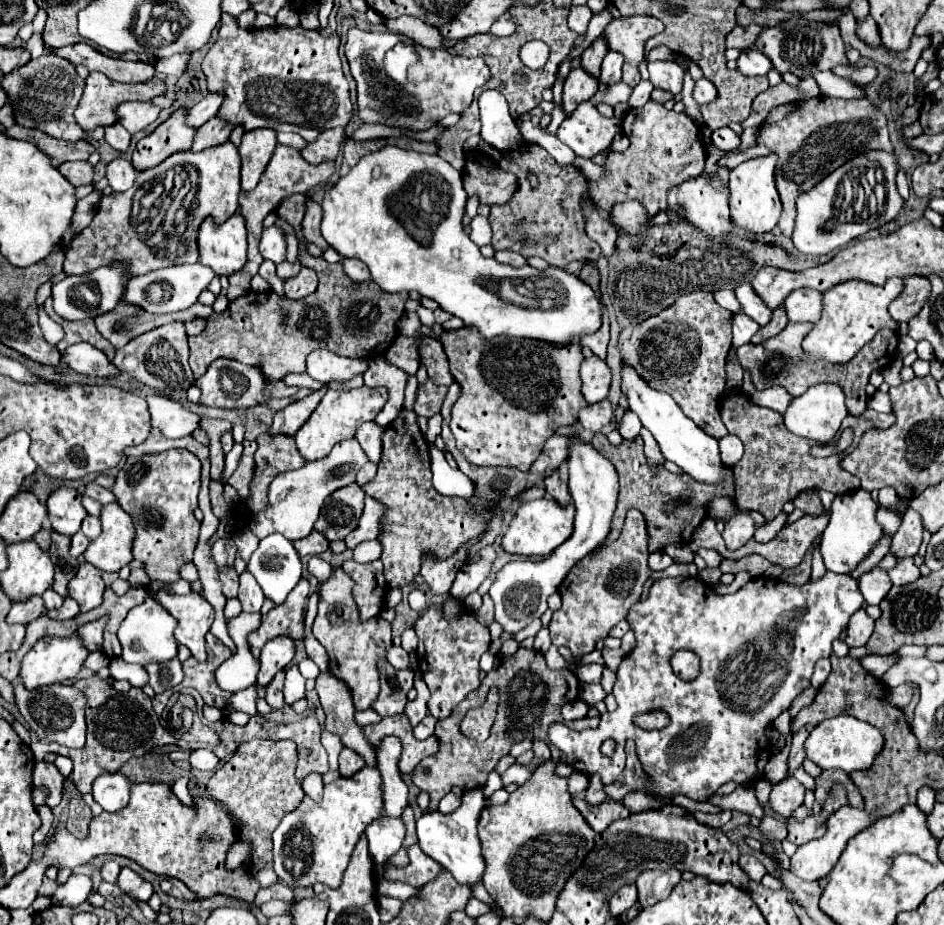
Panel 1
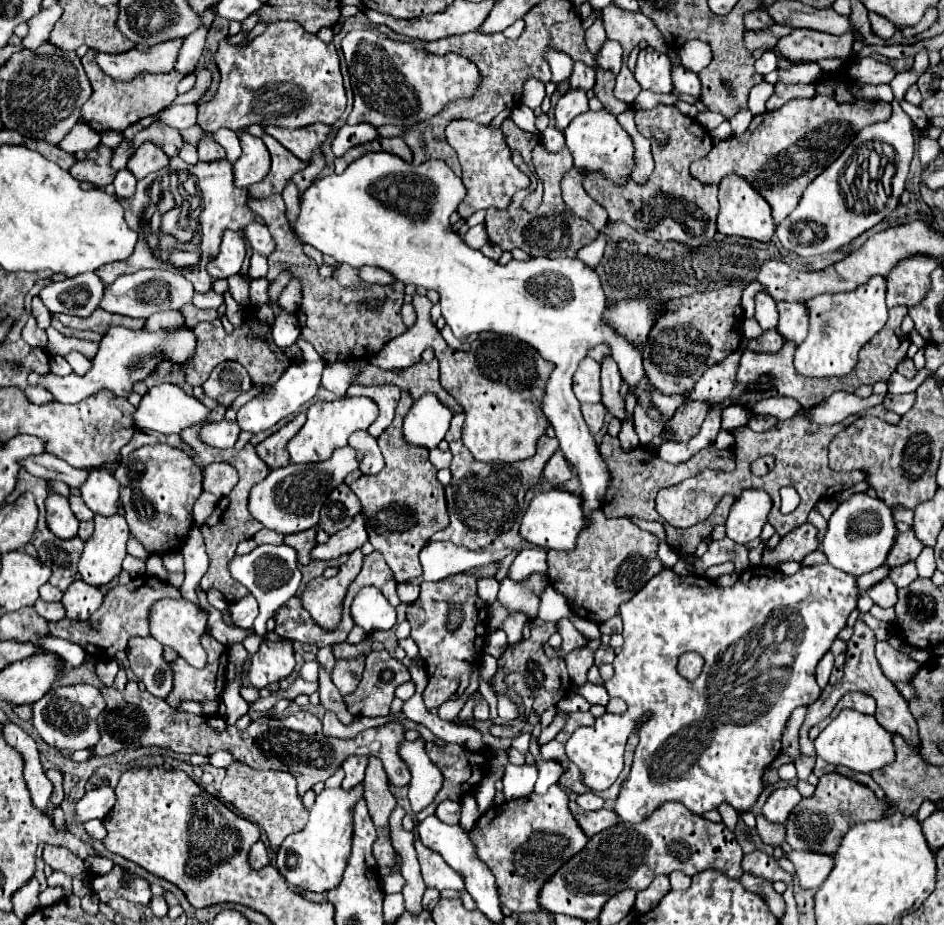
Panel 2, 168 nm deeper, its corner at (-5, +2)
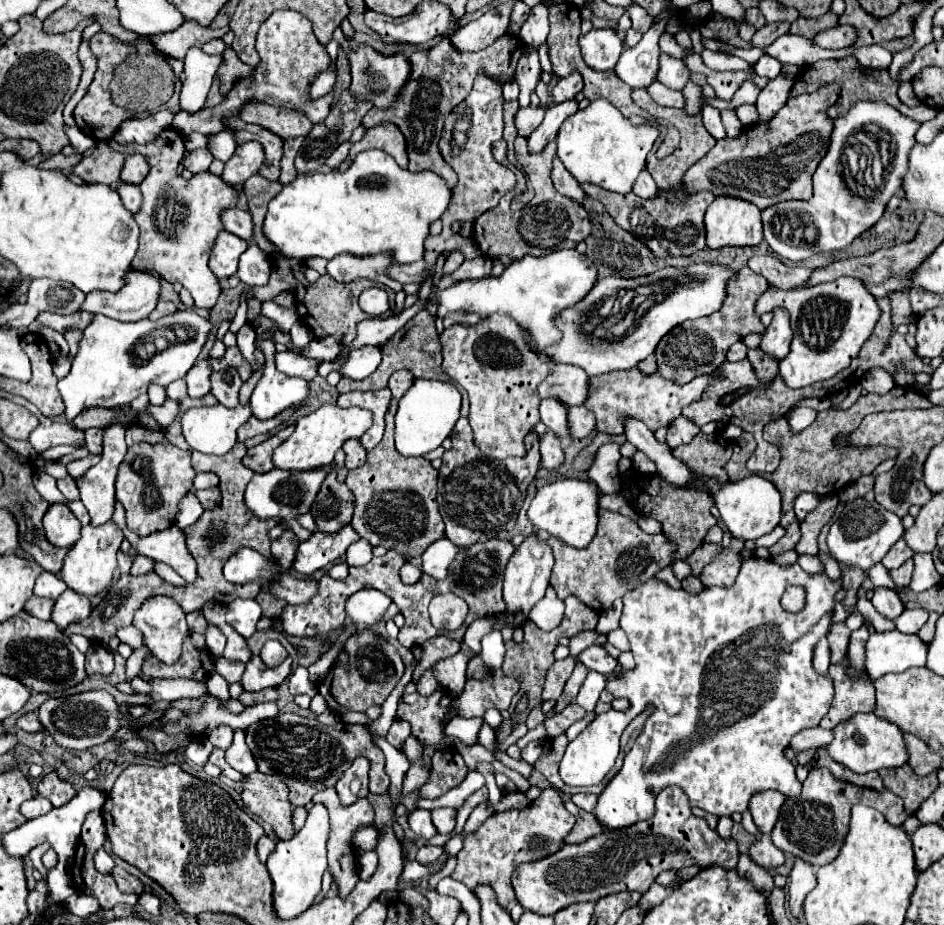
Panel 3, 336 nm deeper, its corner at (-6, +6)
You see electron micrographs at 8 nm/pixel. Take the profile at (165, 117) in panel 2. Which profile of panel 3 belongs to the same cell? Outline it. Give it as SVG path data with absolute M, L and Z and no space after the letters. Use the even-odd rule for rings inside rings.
M159 110L147 118L129 118L125 120L119 130L115 132L113 140L131 146L131 144L149 144L153 142L163 130L171 128L175 118L173 110Z

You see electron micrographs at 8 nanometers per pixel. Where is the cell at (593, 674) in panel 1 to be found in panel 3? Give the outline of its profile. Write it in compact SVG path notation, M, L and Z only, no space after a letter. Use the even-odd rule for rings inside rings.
M589 672L589 676L587 676L587 680L583 682L579 694L575 696L575 702L577 702L581 708L585 708L587 712L591 712L591 710L595 708L597 700L599 700L599 694L601 694L603 688L605 688L605 680L607 680L607 678L605 678L603 674L599 674L599 672Z

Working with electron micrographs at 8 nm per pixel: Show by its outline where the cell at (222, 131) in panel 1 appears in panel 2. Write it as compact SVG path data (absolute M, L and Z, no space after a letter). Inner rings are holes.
M204 138L198 144L198 160L200 162L214 162L214 160L222 160L224 158L224 150L220 144L216 144L212 138Z

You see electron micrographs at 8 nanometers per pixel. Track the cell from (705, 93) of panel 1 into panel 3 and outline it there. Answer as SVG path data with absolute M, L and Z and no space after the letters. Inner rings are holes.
M661 54L661 60L659 60L659 82L663 82L665 86L669 86L673 90L683 90L689 80L691 80L691 72L683 64L683 60L667 56L667 54Z

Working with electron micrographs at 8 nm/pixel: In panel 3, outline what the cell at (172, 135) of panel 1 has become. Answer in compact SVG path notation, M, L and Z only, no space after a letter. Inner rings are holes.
M135 152L125 158L125 166L121 170L121 180L131 184L141 184L141 180L149 174L149 162L143 154Z

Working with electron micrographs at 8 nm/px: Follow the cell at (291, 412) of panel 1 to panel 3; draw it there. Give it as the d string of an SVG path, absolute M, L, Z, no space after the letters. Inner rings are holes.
M289 424L287 428L279 430L275 436L271 436L269 440L265 440L263 444L259 444L259 446L255 446L255 448L249 448L249 450L247 450L247 456L245 456L245 464L247 464L253 472L269 472L269 470L273 470L273 468L275 468L275 466L273 466L273 460L271 460L273 450L275 450L281 442L285 442L285 440L291 436L293 430L295 430L295 424Z

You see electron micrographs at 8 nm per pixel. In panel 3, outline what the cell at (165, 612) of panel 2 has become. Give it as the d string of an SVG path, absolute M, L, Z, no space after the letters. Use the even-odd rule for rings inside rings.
M153 596L139 612L135 612L133 624L143 632L145 646L165 664L175 664L181 658L183 640L189 634L183 608L167 598Z

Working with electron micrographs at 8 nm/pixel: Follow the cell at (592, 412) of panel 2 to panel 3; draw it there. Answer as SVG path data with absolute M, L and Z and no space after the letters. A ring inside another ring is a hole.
M573 406L571 408L571 430L575 432L575 438L585 438L591 430L595 430L595 414L587 410L585 406Z

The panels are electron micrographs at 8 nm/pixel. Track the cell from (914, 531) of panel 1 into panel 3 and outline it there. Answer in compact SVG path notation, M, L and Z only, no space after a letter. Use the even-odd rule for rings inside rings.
M901 538L881 562L883 562L883 566L885 566L887 570L893 570L893 568L899 568L899 566L901 566L905 560L909 560L911 556L913 556L913 550L907 546L905 538Z

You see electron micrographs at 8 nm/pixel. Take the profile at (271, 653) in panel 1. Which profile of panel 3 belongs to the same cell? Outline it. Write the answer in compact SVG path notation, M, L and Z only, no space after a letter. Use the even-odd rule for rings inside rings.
M253 656L247 662L241 684L245 690L251 690L251 692L257 692L257 690L263 690L269 686L277 688L289 676L289 672L291 672L291 658L285 658L283 664L269 668L263 664L263 660L259 656Z

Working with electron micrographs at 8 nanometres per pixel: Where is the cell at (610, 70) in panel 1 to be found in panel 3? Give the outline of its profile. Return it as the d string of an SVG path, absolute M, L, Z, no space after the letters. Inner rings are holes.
M613 28L591 30L579 40L581 54L587 66L593 70L613 70L623 52L623 42Z

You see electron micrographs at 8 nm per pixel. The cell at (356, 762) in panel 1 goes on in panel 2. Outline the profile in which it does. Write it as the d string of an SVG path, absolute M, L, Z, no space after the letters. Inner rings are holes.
M350 756L346 762L344 762L344 780L342 780L342 788L350 790L354 788L358 782L364 780L364 770L368 766L368 758L366 756Z

